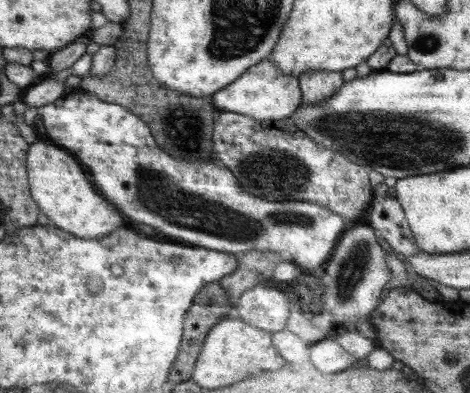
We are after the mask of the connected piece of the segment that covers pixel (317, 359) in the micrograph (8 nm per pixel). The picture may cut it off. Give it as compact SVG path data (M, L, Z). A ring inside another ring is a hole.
M329 335L324 340L316 342L309 347L310 358L314 362L314 366L326 374L334 374L340 370L350 368L352 364L357 364L356 357L348 354L342 345L335 339L335 335Z

